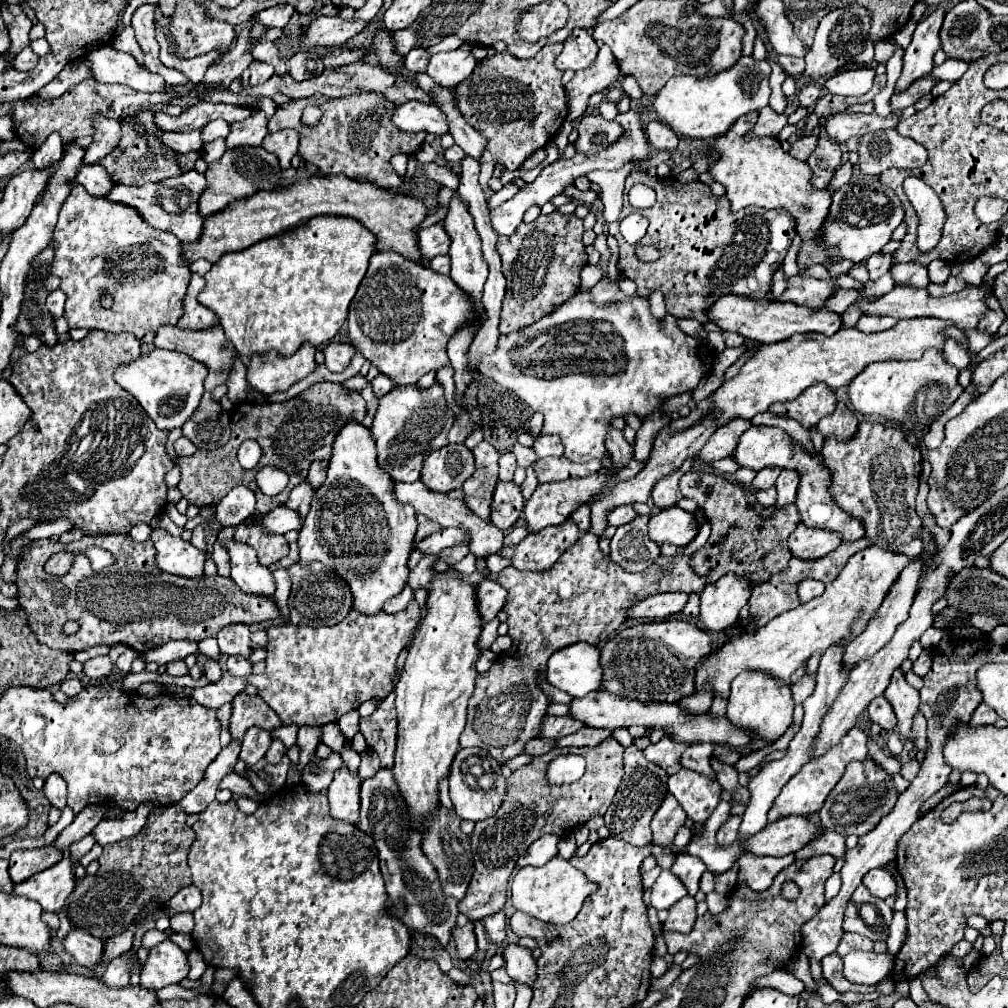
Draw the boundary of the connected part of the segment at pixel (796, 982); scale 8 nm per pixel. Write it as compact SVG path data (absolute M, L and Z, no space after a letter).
M780 971L780 973L770 973L762 979L756 981L762 987L774 987L786 995L800 995L804 991L804 983L800 979L796 979L792 973Z

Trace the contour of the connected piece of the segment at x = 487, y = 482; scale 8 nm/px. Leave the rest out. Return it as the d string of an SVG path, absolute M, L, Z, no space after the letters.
M488 441L478 443L472 453L476 459L476 471L462 485L464 503L468 503L468 509L472 509L472 513L476 513L478 517L484 517L484 521L490 521L492 495L494 495L494 489L498 483L500 453Z

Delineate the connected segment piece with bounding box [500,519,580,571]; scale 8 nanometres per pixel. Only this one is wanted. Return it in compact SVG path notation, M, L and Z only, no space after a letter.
M568 519L560 525L542 529L540 533L528 535L524 541L512 547L502 547L500 555L512 561L512 567L520 571L544 571L550 569L558 557L572 547L580 537L578 525Z

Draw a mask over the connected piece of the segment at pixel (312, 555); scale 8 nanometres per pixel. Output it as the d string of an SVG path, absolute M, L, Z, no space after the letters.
M348 421L344 429L336 435L332 445L332 459L328 465L328 477L322 487L316 489L310 513L300 529L298 547L300 563L310 565L314 561L322 563L326 569L338 573L352 591L352 607L362 615L378 615L384 603L402 593L408 583L410 567L408 557L412 553L416 535L416 511L412 505L402 505L392 495L394 481L376 463L376 445L368 427L358 421Z

